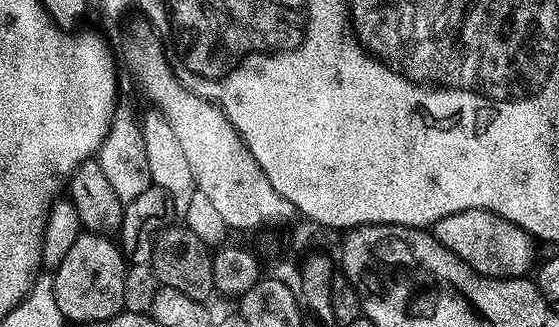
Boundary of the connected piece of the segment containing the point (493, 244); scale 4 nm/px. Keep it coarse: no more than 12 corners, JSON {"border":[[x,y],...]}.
{"border":[[489,211],[450,213],[430,230],[489,279],[533,270],[532,236]]}

